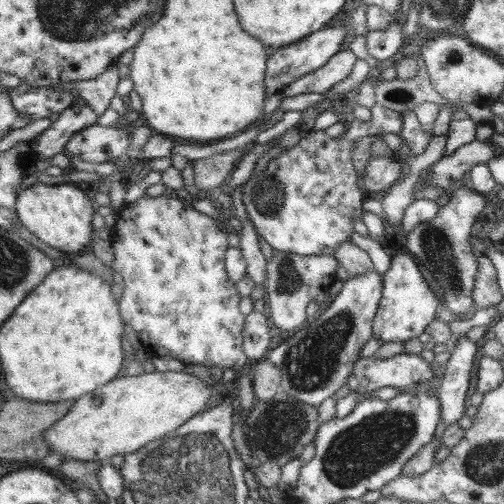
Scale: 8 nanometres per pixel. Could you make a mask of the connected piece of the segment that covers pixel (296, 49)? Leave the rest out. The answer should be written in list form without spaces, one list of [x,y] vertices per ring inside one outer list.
[[[326,27],[312,32],[312,34],[308,34],[307,37],[302,38],[298,42],[292,42],[292,44],[279,47],[275,54],[270,55],[266,59],[266,75],[264,75],[266,97],[278,93],[285,86],[290,85],[301,76],[304,76],[304,74],[317,71],[323,67],[330,60],[330,57],[340,51],[340,46],[344,42],[345,35],[342,27]]]

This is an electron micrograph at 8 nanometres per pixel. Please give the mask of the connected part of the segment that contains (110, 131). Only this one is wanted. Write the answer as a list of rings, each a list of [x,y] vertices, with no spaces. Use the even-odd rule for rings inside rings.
[[[94,124],[74,133],[63,150],[64,154],[67,150],[70,155],[74,154],[83,161],[98,165],[116,162],[120,156],[127,154],[130,143],[128,129]]]

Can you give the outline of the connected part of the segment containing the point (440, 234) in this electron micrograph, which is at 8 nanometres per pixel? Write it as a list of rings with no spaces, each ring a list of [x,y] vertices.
[[[462,186],[454,189],[450,200],[440,206],[438,214],[431,221],[416,225],[406,235],[406,248],[414,256],[424,282],[432,286],[432,294],[436,294],[436,298],[440,298],[440,302],[444,302],[452,314],[460,316],[460,320],[474,307],[472,292],[478,264],[476,255],[472,253],[470,230],[488,210],[489,205],[486,205],[486,198],[482,194]]]

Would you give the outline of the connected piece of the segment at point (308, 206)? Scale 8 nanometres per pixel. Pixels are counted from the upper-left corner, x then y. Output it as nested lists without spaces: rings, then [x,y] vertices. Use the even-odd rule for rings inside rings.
[[[376,103],[372,108],[370,121],[362,121],[354,117],[348,125],[344,137],[332,137],[324,133],[324,129],[314,133],[303,133],[296,146],[272,157],[265,170],[250,177],[242,189],[242,204],[255,227],[273,249],[300,256],[330,255],[333,256],[336,247],[344,241],[350,241],[356,232],[355,222],[362,218],[362,203],[367,197],[360,185],[360,176],[353,166],[352,150],[356,142],[364,136],[376,136],[394,133],[400,135],[404,117],[399,112]]]

